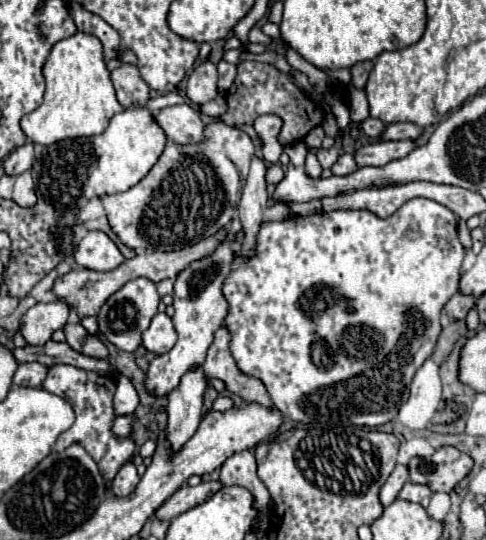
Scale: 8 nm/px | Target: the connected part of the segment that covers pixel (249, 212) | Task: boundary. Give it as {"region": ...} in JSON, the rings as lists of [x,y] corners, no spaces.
{"region":[[[254,157],[250,165],[250,173],[242,191],[242,199],[238,203],[238,215],[242,221],[242,231],[246,233],[246,241],[242,243],[242,253],[252,253],[254,237],[258,233],[258,225],[262,221],[282,221],[288,219],[292,212],[288,205],[276,203],[268,207],[268,191],[266,191],[266,169],[268,165]]]}

